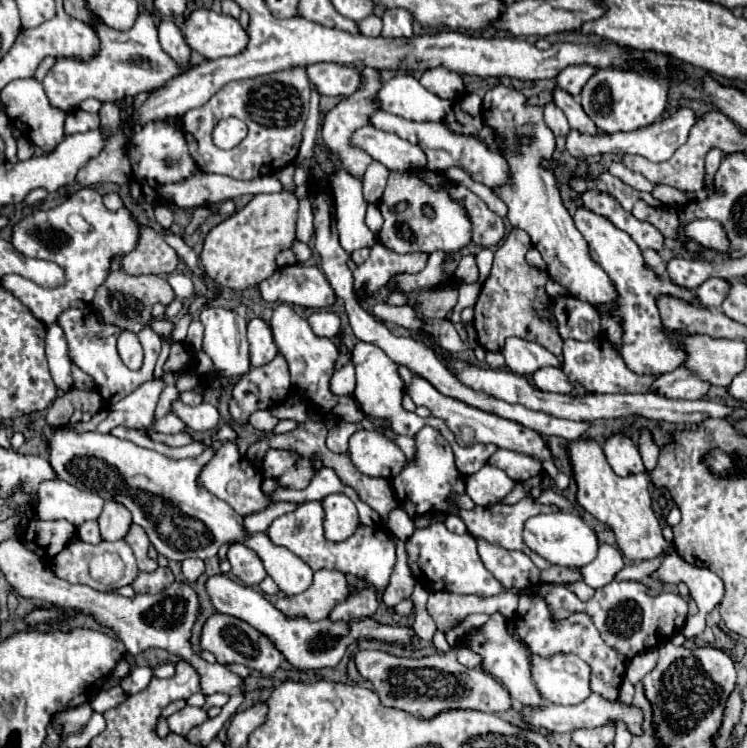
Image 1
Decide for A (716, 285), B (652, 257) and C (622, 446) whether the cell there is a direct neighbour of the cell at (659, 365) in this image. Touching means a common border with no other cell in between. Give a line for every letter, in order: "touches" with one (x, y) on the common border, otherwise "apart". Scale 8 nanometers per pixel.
A: touches (697, 297)
B: touches (651, 266)
C: apart

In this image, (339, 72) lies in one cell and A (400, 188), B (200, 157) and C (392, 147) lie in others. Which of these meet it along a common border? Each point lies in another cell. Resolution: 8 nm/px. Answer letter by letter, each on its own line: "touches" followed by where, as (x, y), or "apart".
A: apart
B: touches (307, 77)
C: apart

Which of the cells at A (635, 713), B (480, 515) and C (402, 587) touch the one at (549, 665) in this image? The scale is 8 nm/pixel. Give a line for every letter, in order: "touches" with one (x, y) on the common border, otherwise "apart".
A: touches (569, 705)
B: apart
C: apart

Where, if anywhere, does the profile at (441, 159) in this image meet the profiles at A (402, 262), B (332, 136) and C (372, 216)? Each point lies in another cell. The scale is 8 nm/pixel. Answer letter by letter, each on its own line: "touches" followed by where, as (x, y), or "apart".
A: apart
B: touches (370, 115)
C: apart

